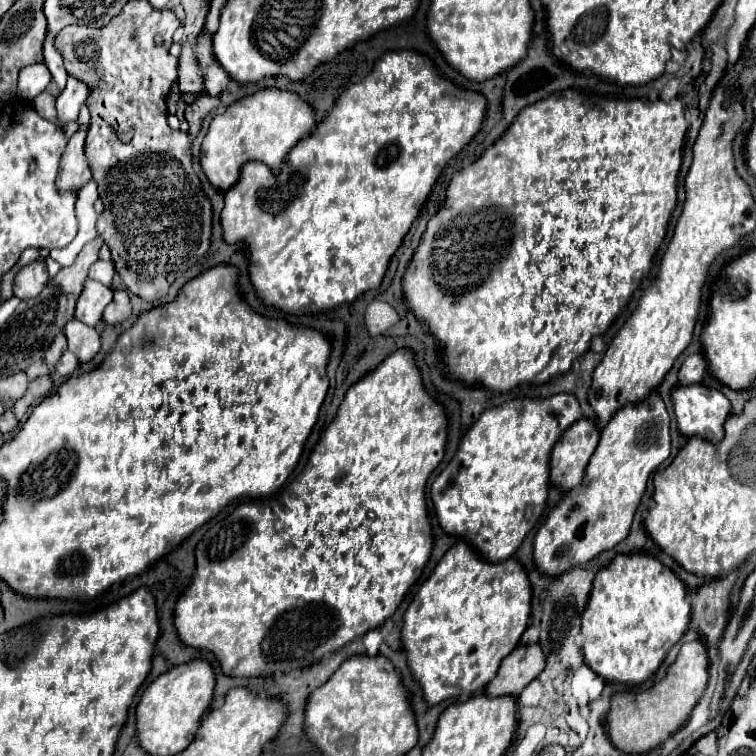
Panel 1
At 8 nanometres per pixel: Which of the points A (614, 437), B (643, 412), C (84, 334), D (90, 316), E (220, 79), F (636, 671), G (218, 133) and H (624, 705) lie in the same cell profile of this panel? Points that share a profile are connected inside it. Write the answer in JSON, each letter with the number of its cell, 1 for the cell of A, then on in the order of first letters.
{"A":1,"B":1,"C":2,"D":3,"E":4,"F":5,"G":6,"H":7}

